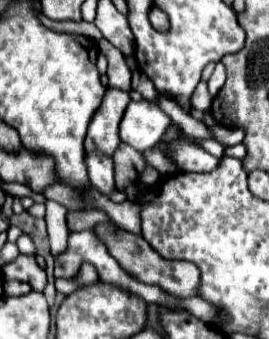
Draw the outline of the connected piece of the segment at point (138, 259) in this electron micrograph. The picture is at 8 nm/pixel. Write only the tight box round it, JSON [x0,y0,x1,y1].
[95,224,199,300]

